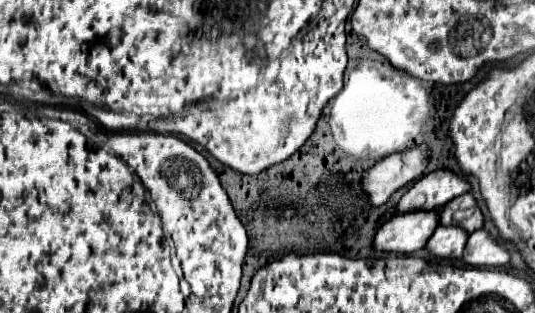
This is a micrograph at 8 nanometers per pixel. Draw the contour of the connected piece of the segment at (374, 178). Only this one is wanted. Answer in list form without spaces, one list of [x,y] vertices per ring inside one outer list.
[[[426,145],[412,147],[378,161],[372,169],[364,173],[362,179],[362,187],[368,193],[370,203],[384,205],[396,189],[422,177],[428,161],[430,159]]]

